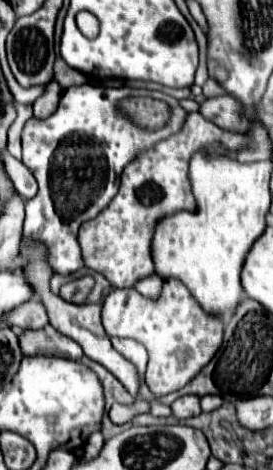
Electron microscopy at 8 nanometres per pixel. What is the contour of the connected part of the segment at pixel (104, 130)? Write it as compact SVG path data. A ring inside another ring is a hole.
M80 85L62 91L60 105L48 119L30 119L22 131L22 163L38 181L38 195L26 201L26 221L22 243L36 241L46 247L46 263L54 273L70 275L84 267L78 229L108 207L118 193L118 175L114 159L136 159L140 153L178 133L186 121L180 101L160 91L130 87ZM148 95L170 105L172 117L160 131L148 133L118 113L116 103L124 97Z

